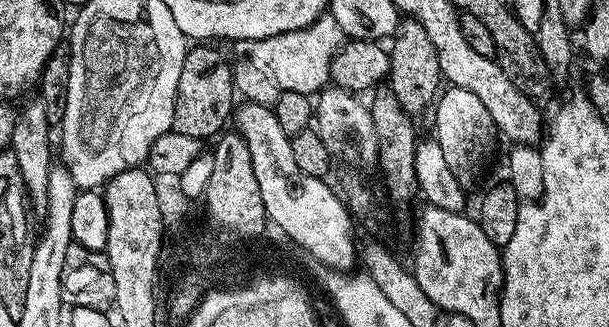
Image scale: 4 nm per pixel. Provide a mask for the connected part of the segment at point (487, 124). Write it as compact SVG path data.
M456 86L444 89L438 95L433 106L434 110L433 136L437 140L437 144L441 144L445 164L449 164L453 176L457 178L460 185L464 188L471 188L483 170L483 161L486 160L487 153L491 150L491 141L497 138L493 116L489 116L485 104L481 104L481 100L477 100L477 96L473 96L473 92Z

